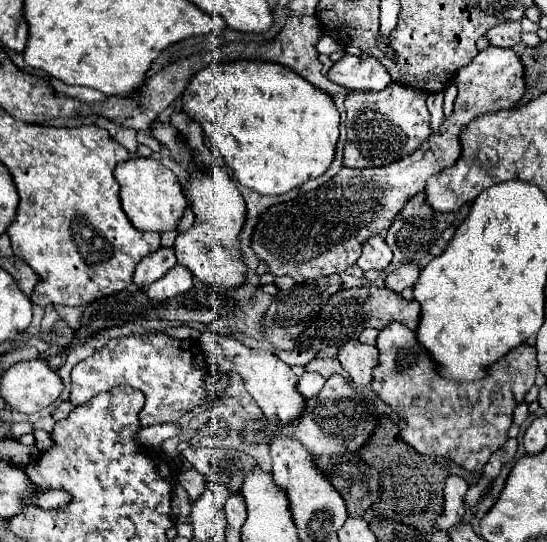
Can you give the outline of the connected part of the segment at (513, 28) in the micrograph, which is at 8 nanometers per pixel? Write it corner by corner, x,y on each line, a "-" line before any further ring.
502,22
486,32
486,38
492,46
512,48
516,42
520,42
520,22

